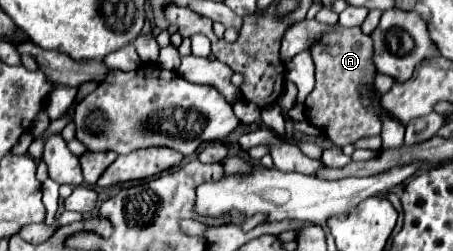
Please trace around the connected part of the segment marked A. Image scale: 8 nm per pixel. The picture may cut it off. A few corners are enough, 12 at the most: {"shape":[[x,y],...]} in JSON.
{"shape":[[337,27],[311,45],[307,123],[345,147],[379,135],[359,89],[375,77],[373,41]]}

